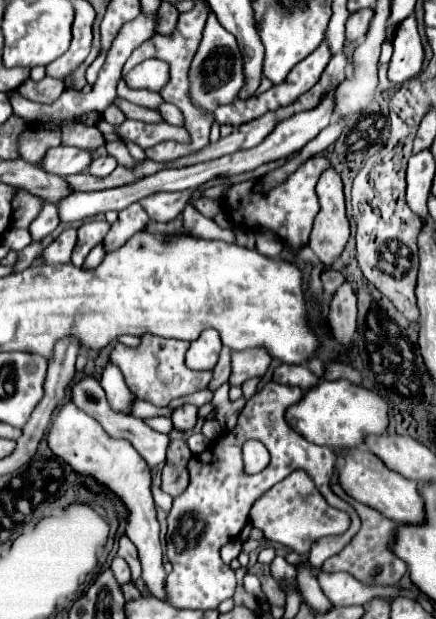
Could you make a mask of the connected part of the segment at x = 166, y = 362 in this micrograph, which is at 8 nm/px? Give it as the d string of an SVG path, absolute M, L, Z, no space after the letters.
M142 335L140 347L132 349L122 343L116 343L112 349L110 361L120 367L126 385L136 393L138 399L146 399L154 405L166 407L170 401L178 397L192 395L200 389L208 389L212 371L192 371L184 363L184 355L188 351L188 341L182 339L166 339L166 337L156 337L156 335Z

